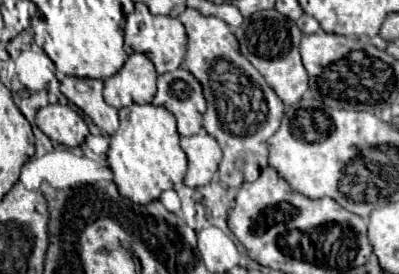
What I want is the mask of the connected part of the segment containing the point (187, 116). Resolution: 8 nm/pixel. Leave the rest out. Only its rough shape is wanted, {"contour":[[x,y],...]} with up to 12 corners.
{"contour":[[184,68],[158,76],[154,106],[178,120],[180,136],[202,130],[206,100]]}

